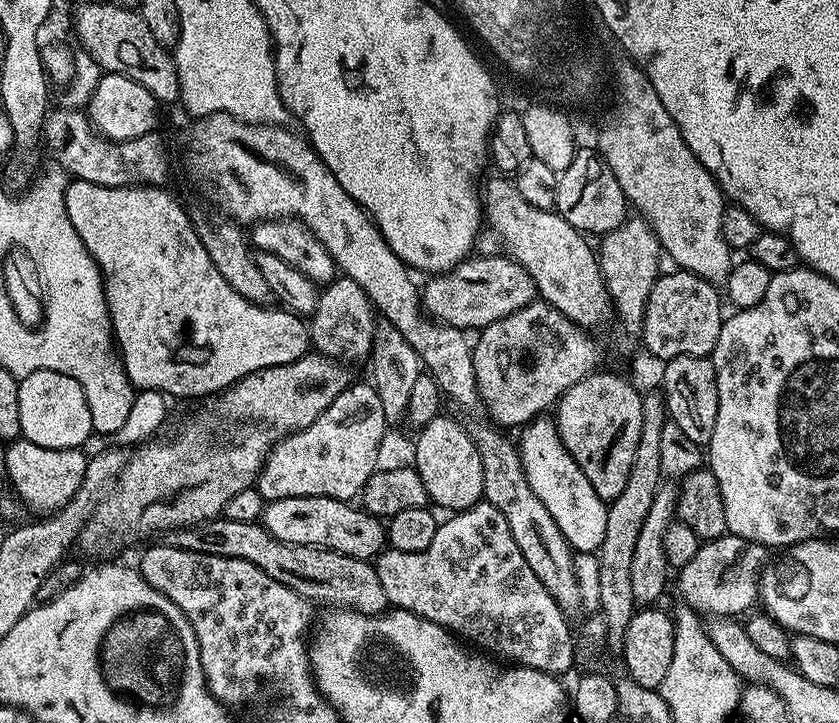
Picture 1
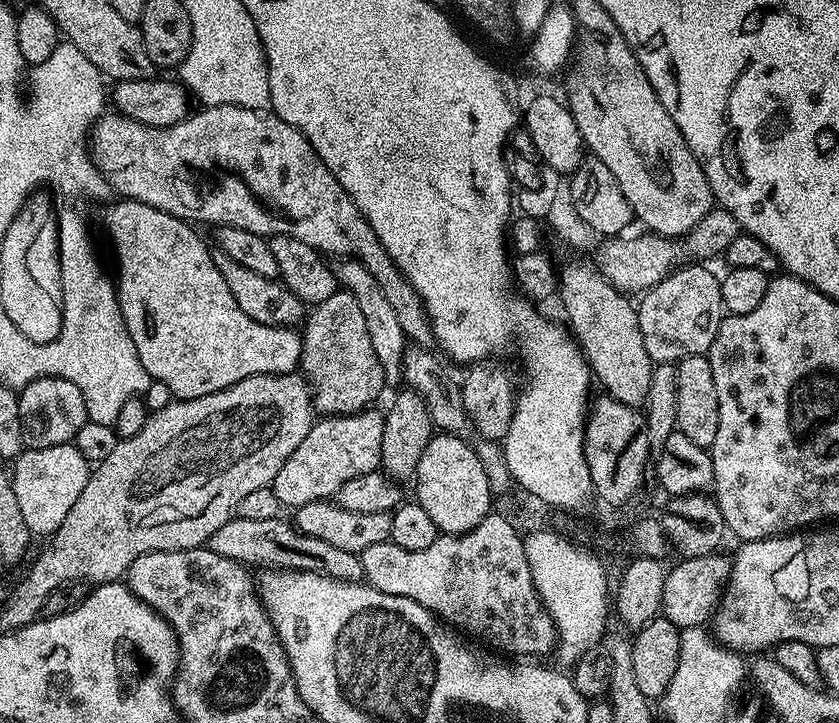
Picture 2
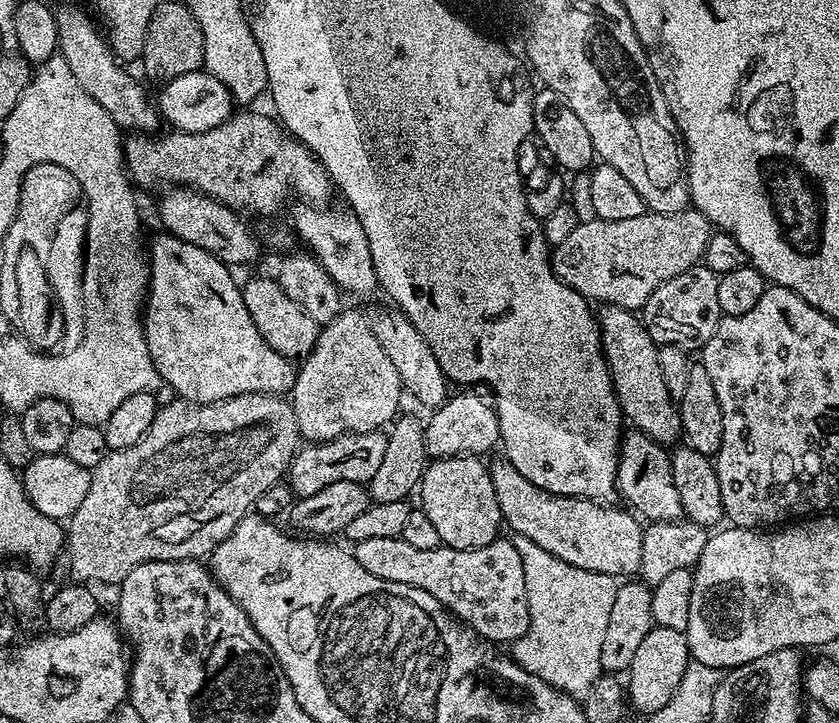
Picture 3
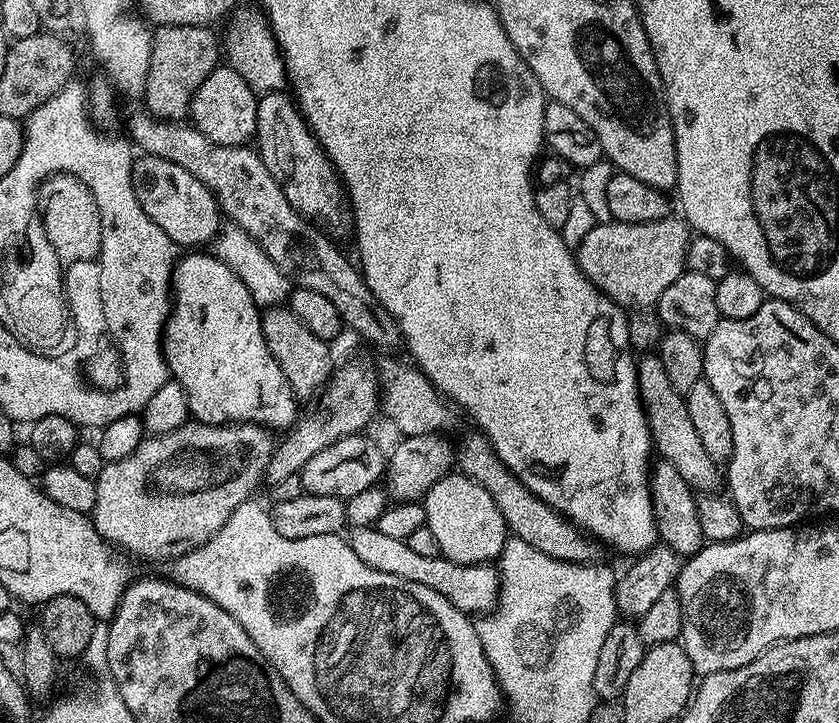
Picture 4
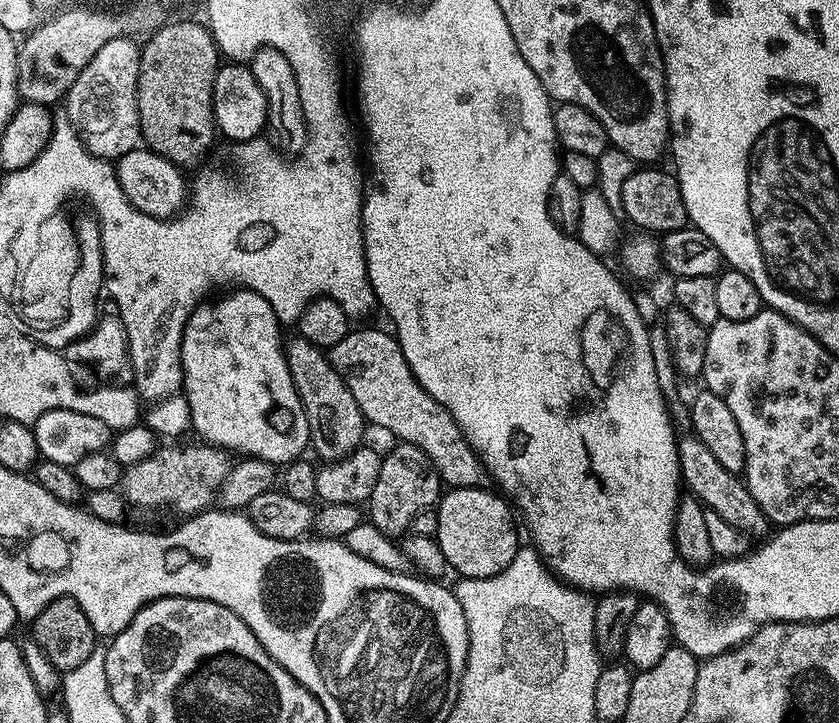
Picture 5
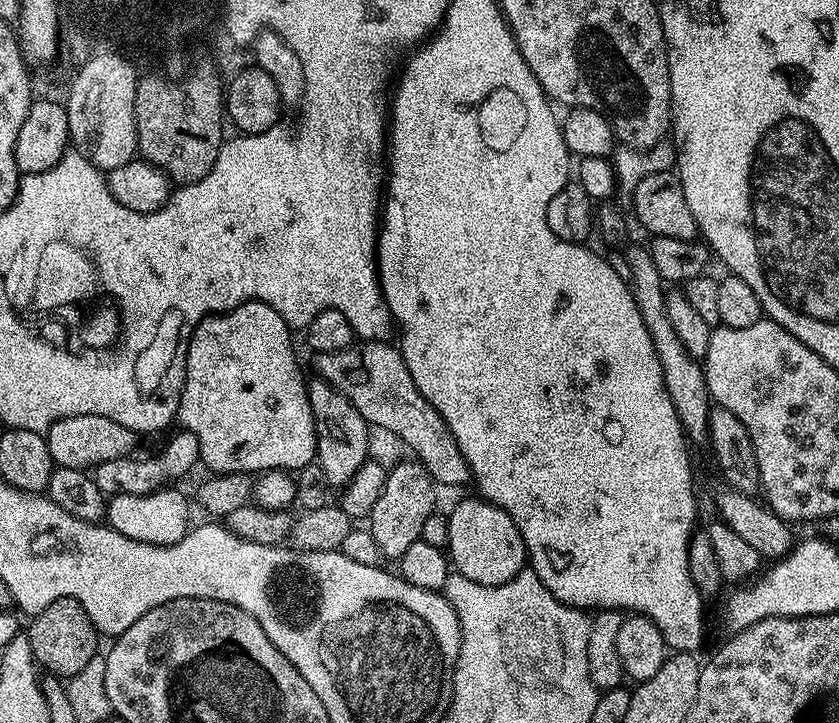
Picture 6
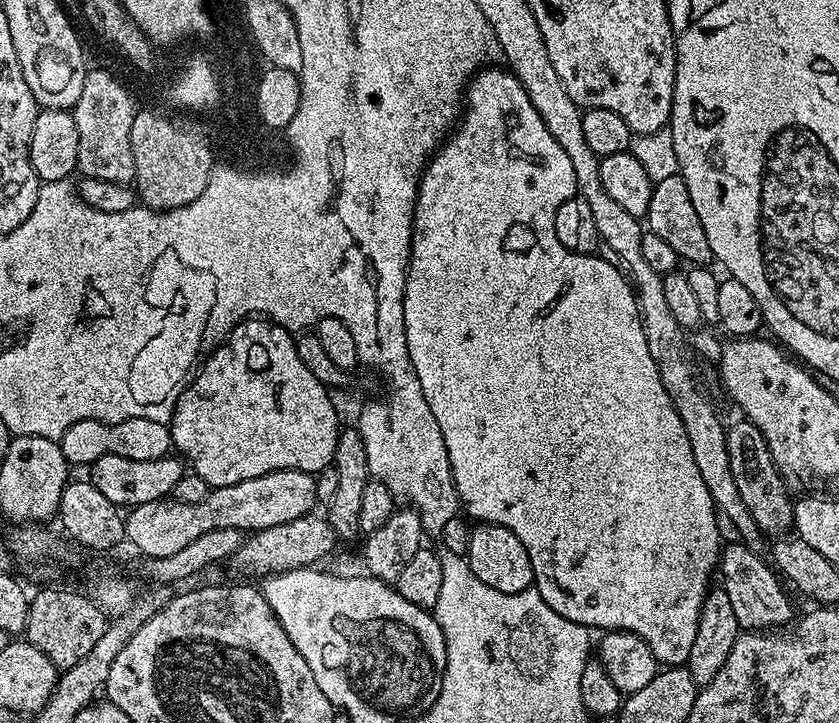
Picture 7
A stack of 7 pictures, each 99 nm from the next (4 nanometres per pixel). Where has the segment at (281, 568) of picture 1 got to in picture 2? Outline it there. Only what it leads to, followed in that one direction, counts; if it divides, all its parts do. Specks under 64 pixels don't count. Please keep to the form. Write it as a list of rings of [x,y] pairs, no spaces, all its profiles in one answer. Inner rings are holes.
[[[235,515],[226,526],[220,526],[210,534],[206,546],[214,554],[222,554],[222,558],[237,560],[245,566],[264,564],[260,566],[265,569],[287,568],[290,572],[317,572],[335,580],[364,580],[362,562],[357,553],[338,550],[338,546],[322,542],[322,538],[310,538],[289,521],[287,524],[284,518],[251,519]]]

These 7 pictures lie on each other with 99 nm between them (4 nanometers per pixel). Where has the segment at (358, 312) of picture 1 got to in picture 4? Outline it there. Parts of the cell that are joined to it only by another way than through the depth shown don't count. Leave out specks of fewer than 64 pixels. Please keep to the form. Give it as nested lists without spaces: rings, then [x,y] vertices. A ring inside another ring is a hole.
[[[352,360],[335,369],[328,385],[318,397],[316,409],[308,417],[297,419],[291,428],[287,429],[282,444],[275,445],[272,458],[268,463],[266,480],[269,485],[283,482],[284,479],[299,474],[304,469],[306,462],[318,454],[318,450],[326,450],[326,446],[334,446],[344,436],[354,436],[365,431],[364,428],[380,408],[380,386],[378,376],[360,360]]]

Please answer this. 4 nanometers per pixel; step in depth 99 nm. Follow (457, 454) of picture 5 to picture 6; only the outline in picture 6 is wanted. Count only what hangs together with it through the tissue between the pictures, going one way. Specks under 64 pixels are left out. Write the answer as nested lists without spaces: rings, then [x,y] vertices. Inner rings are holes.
[[[365,340],[353,343],[352,347],[346,350],[315,353],[314,359],[316,359],[315,375],[319,379],[327,381],[328,384],[333,384],[373,429],[385,428],[386,431],[393,432],[402,443],[409,444],[416,451],[413,452],[415,459],[428,469],[437,485],[469,483],[468,463],[466,458],[462,458],[462,450],[458,450],[458,442],[454,442],[454,434],[450,430],[450,426],[446,426],[442,414],[438,414],[438,410],[434,410],[434,406],[430,402],[426,402],[426,398],[418,390],[404,361],[404,354],[395,343],[383,340]]]

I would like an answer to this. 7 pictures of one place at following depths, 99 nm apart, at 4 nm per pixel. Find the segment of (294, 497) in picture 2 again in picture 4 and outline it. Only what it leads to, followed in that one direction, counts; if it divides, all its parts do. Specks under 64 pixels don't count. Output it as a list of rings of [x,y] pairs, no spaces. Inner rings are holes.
[[[368,434],[344,436],[334,446],[318,450],[310,462],[299,472],[305,493],[309,496],[338,496],[347,498],[362,494],[362,490],[377,487],[386,472],[386,452],[380,449]]]

